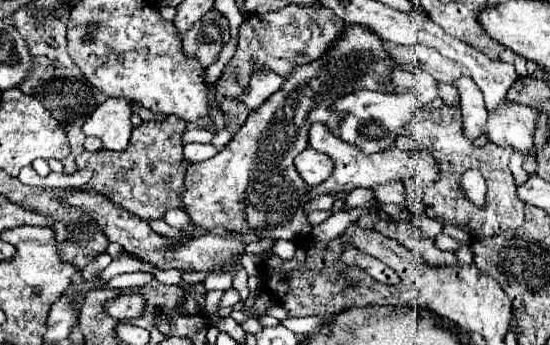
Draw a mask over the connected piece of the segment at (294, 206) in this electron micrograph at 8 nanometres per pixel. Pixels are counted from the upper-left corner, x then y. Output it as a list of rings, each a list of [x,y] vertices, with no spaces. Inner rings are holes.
[[[347,24],[339,34],[339,40],[321,56],[321,60],[313,60],[303,66],[295,66],[295,70],[285,78],[283,86],[269,96],[257,110],[253,110],[247,122],[239,128],[239,132],[231,138],[231,142],[217,152],[213,158],[203,162],[193,162],[185,172],[185,190],[181,192],[183,210],[189,216],[191,224],[201,230],[227,228],[231,232],[251,234],[251,230],[269,230],[275,232],[275,238],[297,240],[299,236],[307,236],[311,226],[303,212],[305,206],[305,182],[295,170],[295,156],[303,152],[309,144],[307,132],[311,124],[325,124],[331,132],[335,132],[341,124],[343,114],[331,110],[333,102],[361,88],[379,90],[379,92],[399,92],[399,86],[393,82],[391,72],[397,68],[393,56],[387,50],[387,44],[375,36],[375,32],[367,32],[363,24]]]

